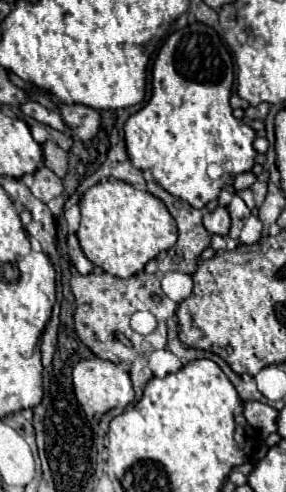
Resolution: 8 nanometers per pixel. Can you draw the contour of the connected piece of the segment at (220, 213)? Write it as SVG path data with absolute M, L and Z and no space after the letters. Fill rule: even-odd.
M217 206L213 212L207 212L207 214L203 216L203 224L205 224L205 228L207 228L211 234L227 236L227 234L229 234L229 226L231 226L227 208Z

